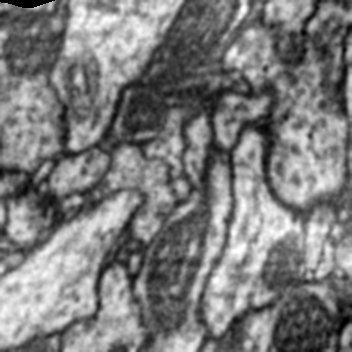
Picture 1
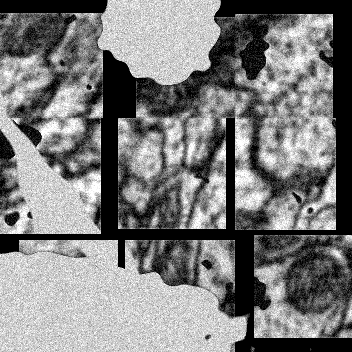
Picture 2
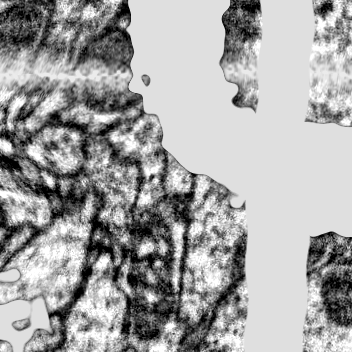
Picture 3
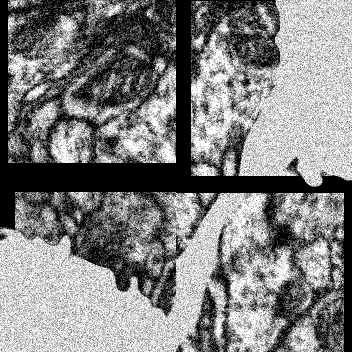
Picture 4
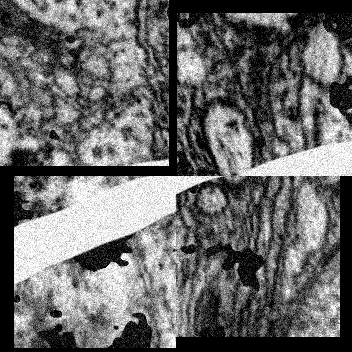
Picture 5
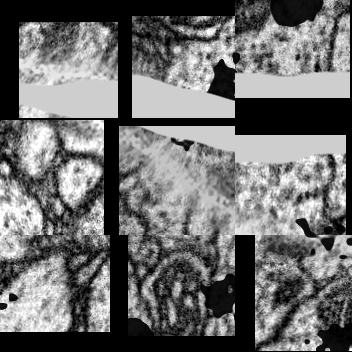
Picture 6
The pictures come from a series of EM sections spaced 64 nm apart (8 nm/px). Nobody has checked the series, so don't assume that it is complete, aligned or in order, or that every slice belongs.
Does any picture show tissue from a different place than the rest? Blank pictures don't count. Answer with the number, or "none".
5

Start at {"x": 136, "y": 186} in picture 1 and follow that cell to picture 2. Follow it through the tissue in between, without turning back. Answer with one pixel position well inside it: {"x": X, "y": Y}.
{"x": 139, "y": 153}

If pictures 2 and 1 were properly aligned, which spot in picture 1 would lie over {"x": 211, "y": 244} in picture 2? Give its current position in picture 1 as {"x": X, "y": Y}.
{"x": 225, "y": 274}

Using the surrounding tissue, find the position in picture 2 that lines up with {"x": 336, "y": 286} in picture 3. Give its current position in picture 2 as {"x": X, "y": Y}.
{"x": 302, "y": 275}

